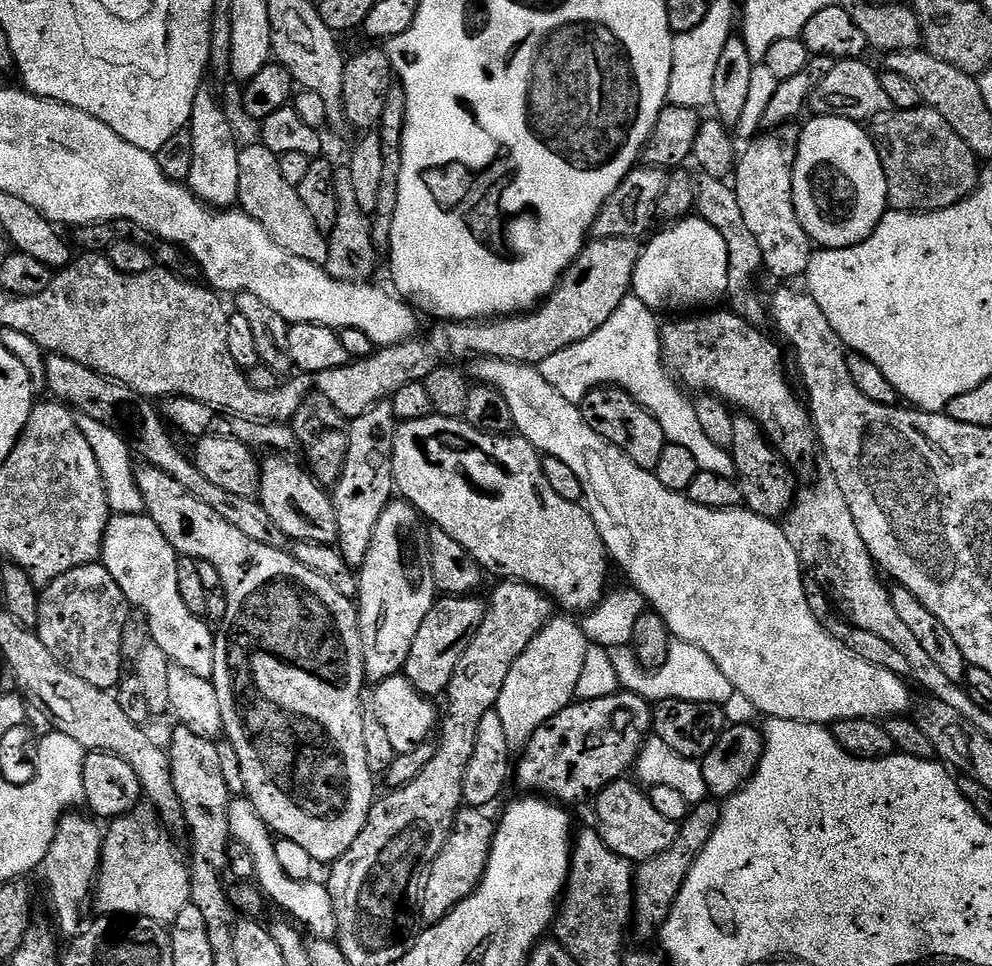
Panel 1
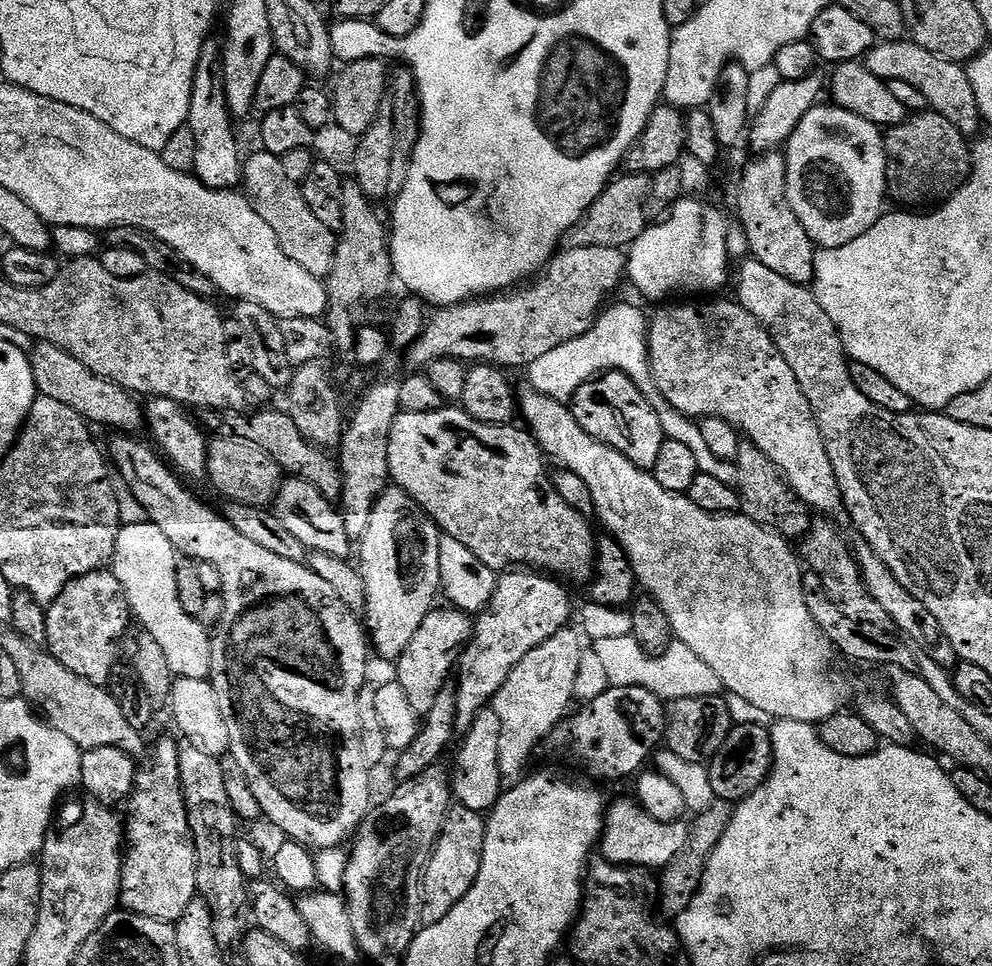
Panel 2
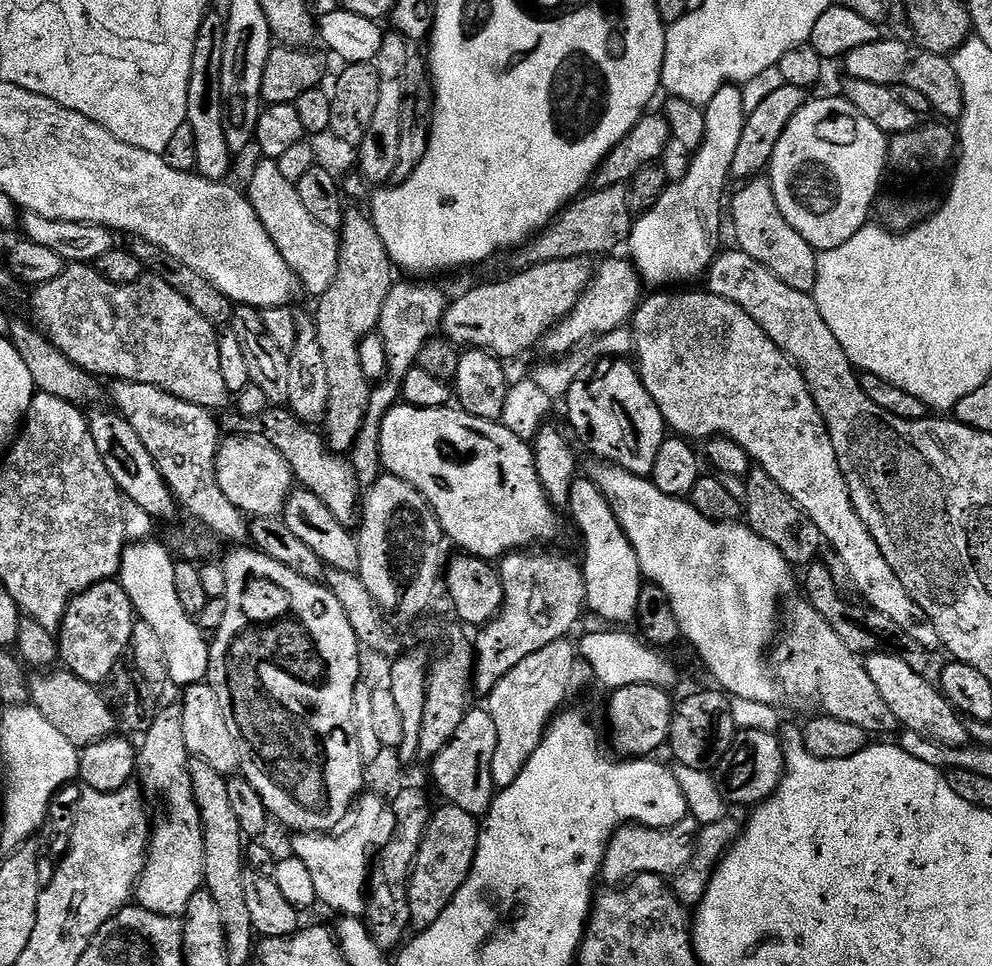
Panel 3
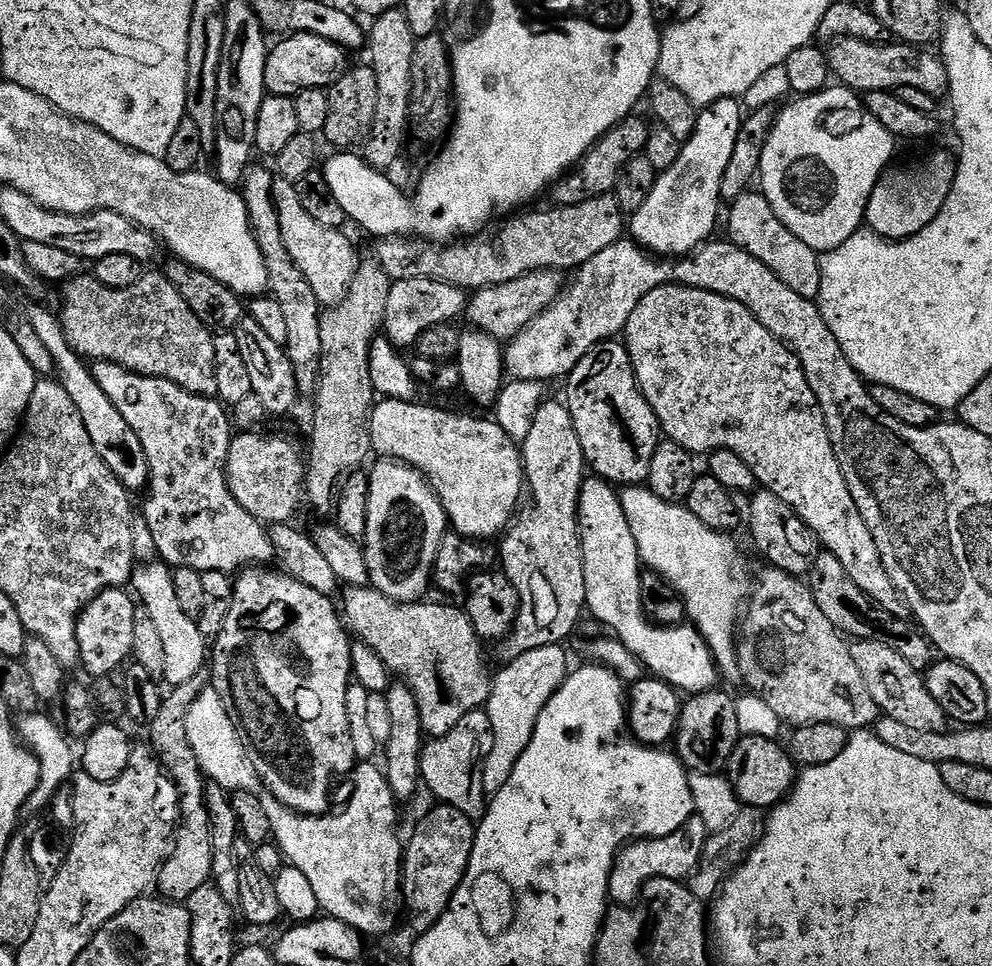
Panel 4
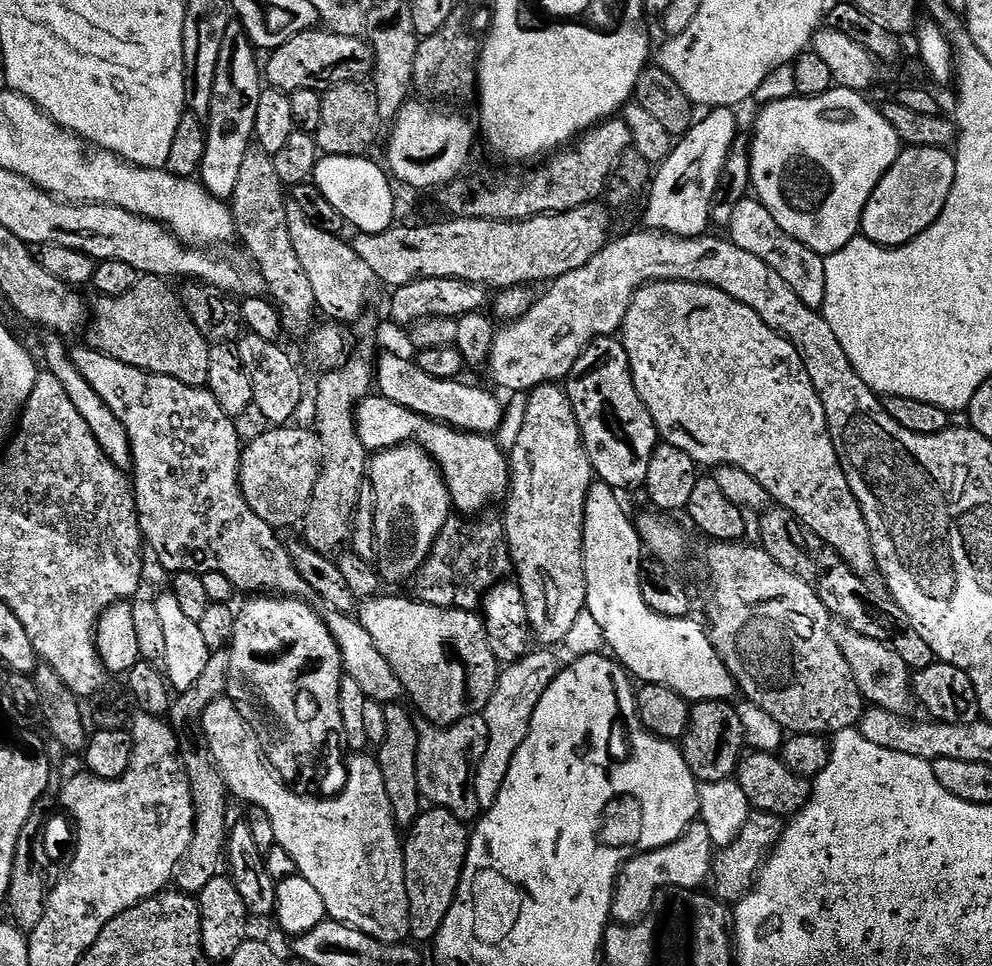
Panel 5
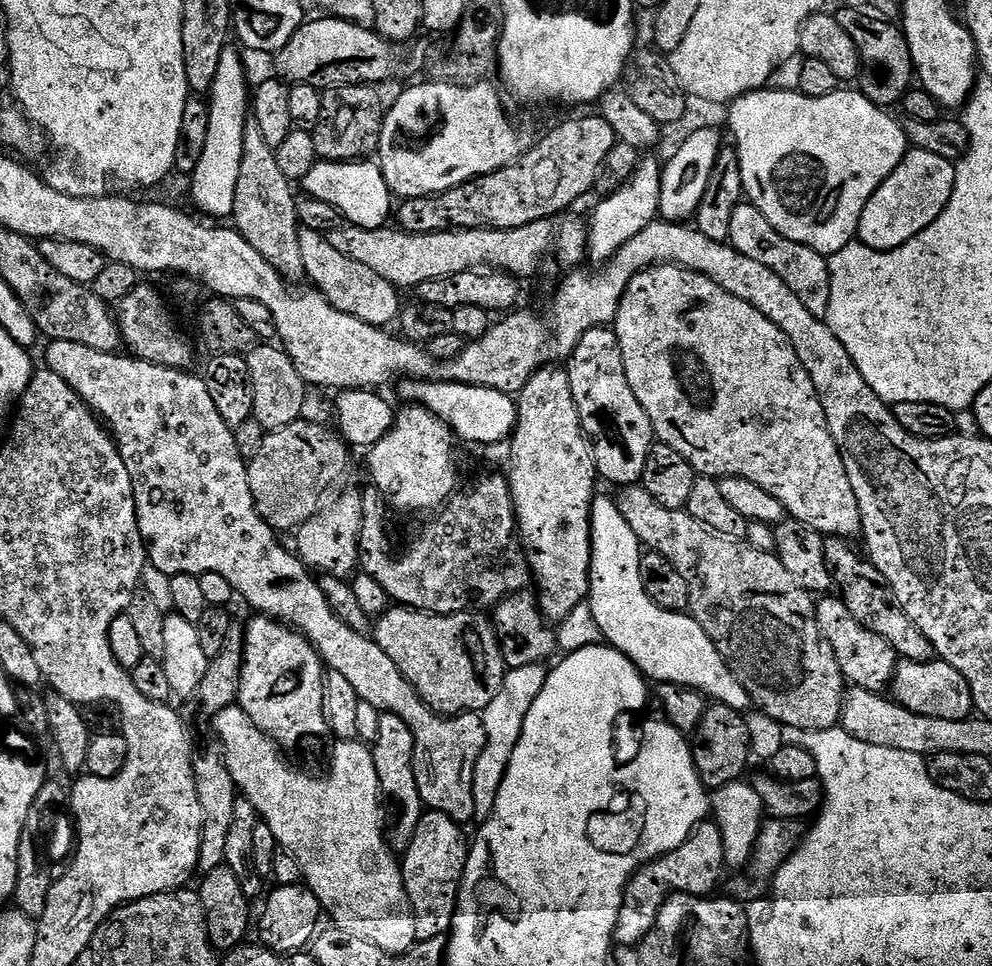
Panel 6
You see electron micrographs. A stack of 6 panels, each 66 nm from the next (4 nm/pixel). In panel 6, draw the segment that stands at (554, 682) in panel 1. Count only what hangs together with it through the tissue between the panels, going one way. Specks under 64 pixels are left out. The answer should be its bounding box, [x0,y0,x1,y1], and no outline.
[474,664,549,821]

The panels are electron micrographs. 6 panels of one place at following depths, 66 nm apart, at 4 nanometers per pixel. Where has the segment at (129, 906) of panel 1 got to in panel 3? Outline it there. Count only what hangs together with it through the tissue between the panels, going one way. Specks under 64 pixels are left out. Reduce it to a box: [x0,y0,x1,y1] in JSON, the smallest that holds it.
[134,707,204,917]

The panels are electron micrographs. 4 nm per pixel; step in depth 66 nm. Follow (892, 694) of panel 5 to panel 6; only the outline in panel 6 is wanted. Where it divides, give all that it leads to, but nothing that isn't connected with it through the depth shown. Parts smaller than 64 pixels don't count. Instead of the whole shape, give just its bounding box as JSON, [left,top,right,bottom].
[816,594,898,693]

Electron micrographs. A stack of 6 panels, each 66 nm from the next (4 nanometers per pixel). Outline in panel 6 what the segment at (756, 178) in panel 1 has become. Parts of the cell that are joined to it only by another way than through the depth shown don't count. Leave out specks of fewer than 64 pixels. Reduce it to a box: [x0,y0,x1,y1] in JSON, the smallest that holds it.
[728,202,830,318]

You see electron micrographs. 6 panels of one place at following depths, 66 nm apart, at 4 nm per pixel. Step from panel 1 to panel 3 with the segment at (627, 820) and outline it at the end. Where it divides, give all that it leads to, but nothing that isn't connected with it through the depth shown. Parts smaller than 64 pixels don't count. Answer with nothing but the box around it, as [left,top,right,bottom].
[602,814,701,886]

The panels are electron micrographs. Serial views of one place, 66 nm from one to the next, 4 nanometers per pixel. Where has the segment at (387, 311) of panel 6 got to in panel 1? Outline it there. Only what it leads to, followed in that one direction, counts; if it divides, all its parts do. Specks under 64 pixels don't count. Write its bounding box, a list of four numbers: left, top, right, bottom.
[238,142,328,265]

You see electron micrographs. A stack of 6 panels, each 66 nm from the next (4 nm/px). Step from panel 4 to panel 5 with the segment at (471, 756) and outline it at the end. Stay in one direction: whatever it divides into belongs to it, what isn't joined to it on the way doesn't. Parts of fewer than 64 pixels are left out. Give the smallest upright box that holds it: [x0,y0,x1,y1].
[418,714,488,821]

